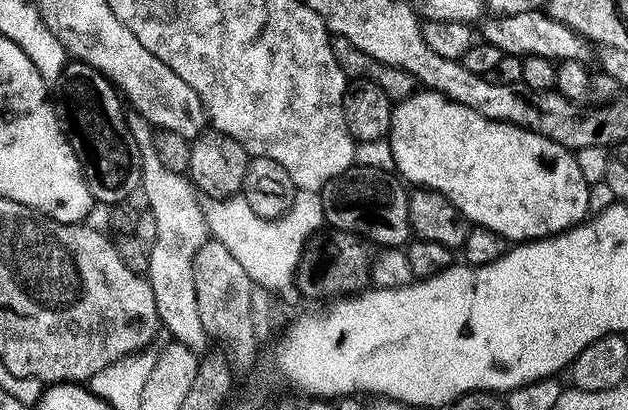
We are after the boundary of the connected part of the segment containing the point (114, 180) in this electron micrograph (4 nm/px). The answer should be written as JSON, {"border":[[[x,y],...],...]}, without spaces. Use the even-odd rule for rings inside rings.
{"border":[[[68,60],[67,65],[59,72],[57,82],[59,88],[58,108],[61,110],[61,121],[65,126],[68,141],[78,155],[83,166],[83,176],[96,202],[104,201],[104,206],[110,207],[126,202],[131,192],[138,190],[143,175],[143,162],[139,155],[139,145],[135,142],[132,122],[127,122],[123,114],[125,101],[119,89],[115,87],[100,73],[91,69],[90,66],[81,61]]]}

